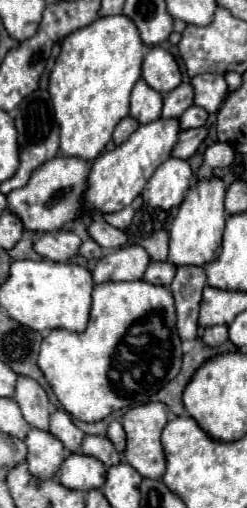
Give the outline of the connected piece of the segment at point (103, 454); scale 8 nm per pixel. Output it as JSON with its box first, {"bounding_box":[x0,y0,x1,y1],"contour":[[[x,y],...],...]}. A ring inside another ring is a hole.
{"bounding_box":[81,434,121,468],"contour":[[[87,434],[81,444],[81,452],[99,458],[107,468],[113,464],[121,462],[121,454],[113,448],[111,440],[107,436],[97,436],[97,434]]]}

